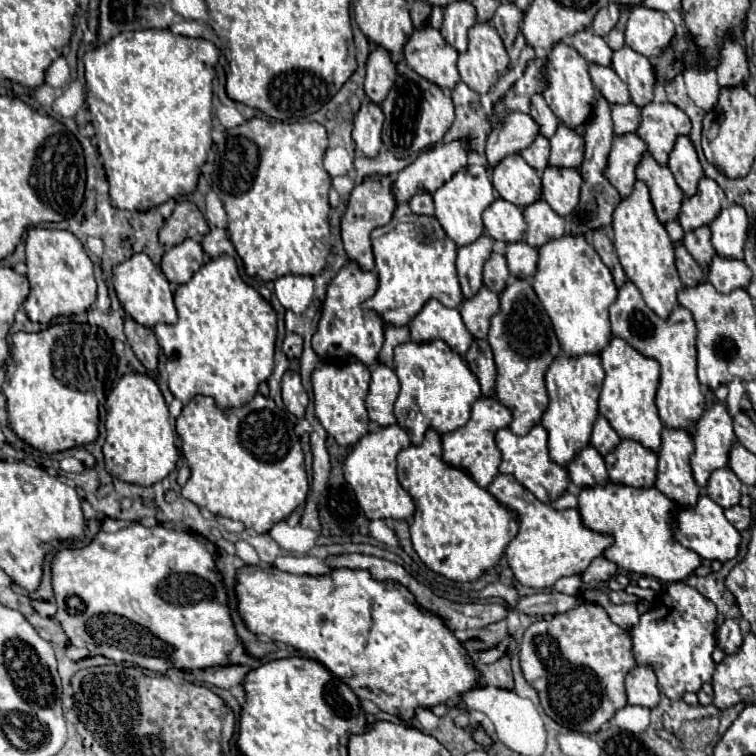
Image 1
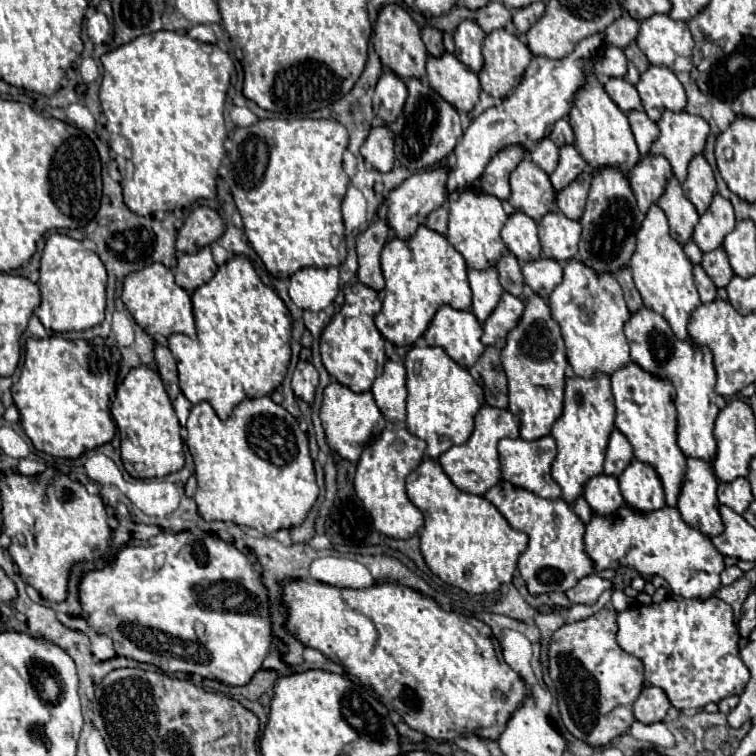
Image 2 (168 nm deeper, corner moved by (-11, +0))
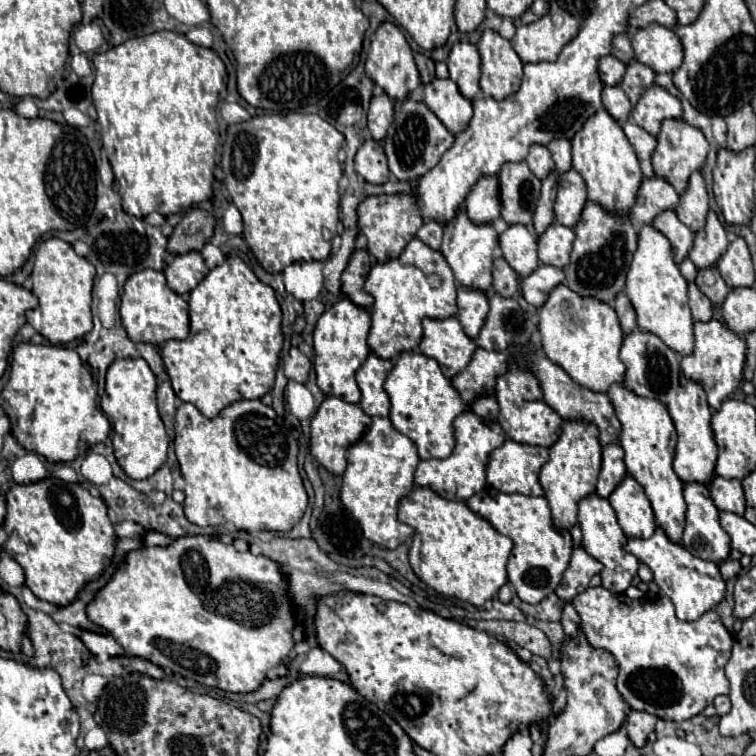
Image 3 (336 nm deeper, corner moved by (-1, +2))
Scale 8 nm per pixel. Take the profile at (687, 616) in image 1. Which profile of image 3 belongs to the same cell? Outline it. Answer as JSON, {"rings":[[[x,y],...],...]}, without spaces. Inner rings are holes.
{"rings":[[[603,586],[587,588],[573,600],[573,606],[581,616],[581,632],[587,642],[607,650],[617,660],[617,690],[633,710],[683,722],[713,704],[715,696],[729,694],[723,668],[731,658],[733,636],[715,612],[705,612],[701,620],[685,624],[677,620],[667,596],[631,600]]]}

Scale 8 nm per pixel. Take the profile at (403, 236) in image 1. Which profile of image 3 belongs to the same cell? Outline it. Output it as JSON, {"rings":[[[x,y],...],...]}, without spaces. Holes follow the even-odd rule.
{"rings":[[[417,238],[405,246],[397,260],[389,260],[387,264],[373,264],[365,280],[365,292],[375,298],[367,342],[371,352],[383,360],[391,360],[407,350],[417,350],[423,334],[423,318],[445,320],[457,314],[457,286],[453,272],[449,272],[449,264],[445,264],[441,252],[433,252]]]}

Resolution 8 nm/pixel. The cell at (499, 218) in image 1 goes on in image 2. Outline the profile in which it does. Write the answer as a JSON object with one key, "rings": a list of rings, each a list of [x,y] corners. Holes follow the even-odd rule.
{"rings":[[[519,210],[507,218],[501,230],[501,238],[507,244],[507,248],[519,258],[519,262],[529,262],[541,256],[537,224],[533,218]]]}

